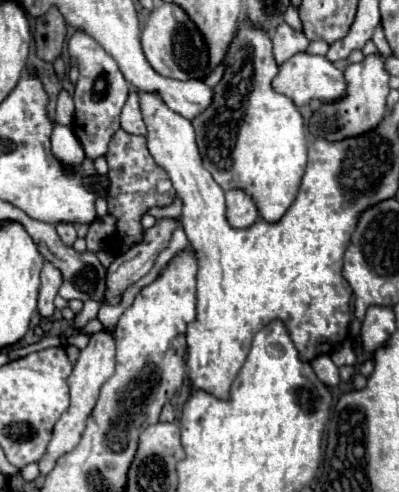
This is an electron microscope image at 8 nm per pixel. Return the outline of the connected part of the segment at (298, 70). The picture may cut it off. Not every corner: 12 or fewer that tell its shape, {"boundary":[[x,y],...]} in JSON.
{"boundary":[[296,54],[272,80],[296,106],[344,96],[342,70]]}

